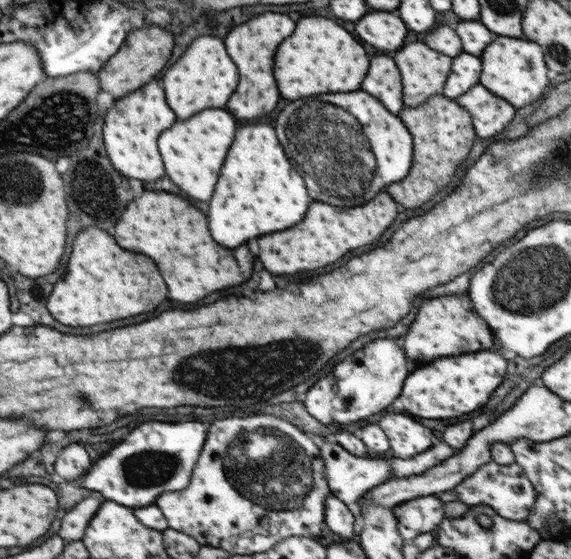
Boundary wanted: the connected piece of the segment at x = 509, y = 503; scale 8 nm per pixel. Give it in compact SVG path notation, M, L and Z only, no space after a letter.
M489 462L464 478L454 490L457 501L460 500L463 504L469 506L490 506L499 516L512 521L525 520L532 513L536 499L536 492L531 481L516 463L503 466L495 462Z

